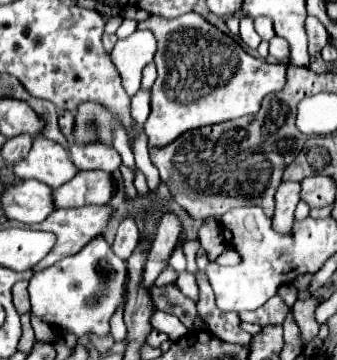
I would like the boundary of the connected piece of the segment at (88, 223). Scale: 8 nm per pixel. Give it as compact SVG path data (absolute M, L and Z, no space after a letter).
M87 205L75 209L55 209L45 221L33 225L39 231L51 231L57 235L57 243L51 253L39 261L35 269L47 269L67 255L75 255L95 235L105 233L107 219L111 217L109 205Z

